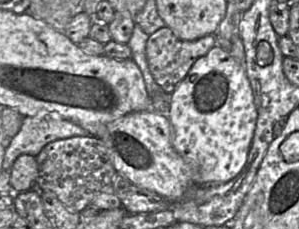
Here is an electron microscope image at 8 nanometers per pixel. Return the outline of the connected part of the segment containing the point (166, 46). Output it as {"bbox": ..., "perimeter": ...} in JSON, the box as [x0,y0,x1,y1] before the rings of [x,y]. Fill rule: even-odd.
{"bbox":[146,26,215,94],"perimeter":[[[168,26],[162,27],[149,35],[146,43],[149,69],[163,91],[171,94],[195,61],[215,45],[214,35],[186,41],[179,39]]]}

